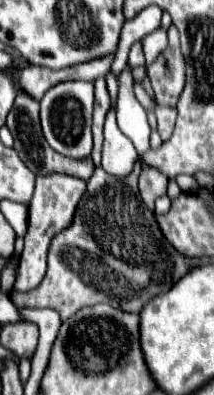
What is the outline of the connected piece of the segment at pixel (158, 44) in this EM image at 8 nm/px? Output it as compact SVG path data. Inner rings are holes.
M160 27L158 31L154 31L154 33L150 33L150 35L146 35L146 37L142 39L146 65L152 65L152 63L154 63L154 59L166 49L166 43L168 43L168 39L166 39L166 31L164 31L162 27Z

